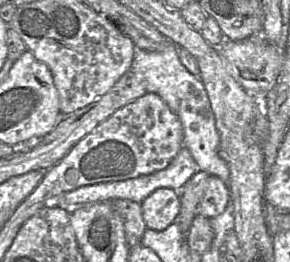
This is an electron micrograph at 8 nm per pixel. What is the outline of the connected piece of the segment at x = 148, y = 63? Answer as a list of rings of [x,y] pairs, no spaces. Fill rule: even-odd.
[[[169,42],[166,47],[158,51],[146,51],[135,47],[131,71],[143,76],[147,93],[160,96],[179,118],[184,135],[183,147],[191,153],[198,170],[220,178],[229,188],[229,168],[218,154],[219,134],[203,83],[181,64],[175,43]]]

